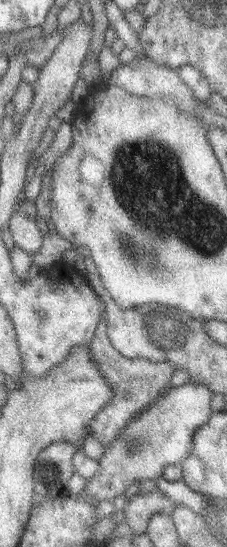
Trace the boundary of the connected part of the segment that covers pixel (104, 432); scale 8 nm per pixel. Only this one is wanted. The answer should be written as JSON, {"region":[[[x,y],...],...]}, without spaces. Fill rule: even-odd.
{"region":[[[102,300],[101,302],[101,319],[98,321],[96,328],[93,332],[92,340],[87,344],[88,351],[90,351],[90,360],[98,367],[100,375],[106,379],[106,383],[110,383],[110,400],[106,402],[105,406],[99,410],[98,414],[92,418],[90,426],[88,426],[88,434],[94,439],[100,442],[103,448],[106,448],[110,441],[121,437],[122,429],[128,425],[131,421],[134,421],[136,417],[144,413],[144,411],[150,407],[161,395],[167,392],[170,384],[170,377],[176,372],[174,366],[170,366],[170,362],[148,362],[148,360],[142,360],[142,358],[123,358],[120,354],[116,353],[116,350],[112,348],[106,336],[105,316],[103,311]]]}

